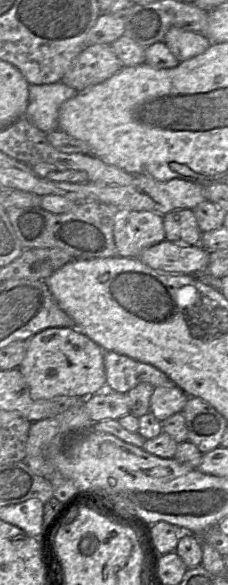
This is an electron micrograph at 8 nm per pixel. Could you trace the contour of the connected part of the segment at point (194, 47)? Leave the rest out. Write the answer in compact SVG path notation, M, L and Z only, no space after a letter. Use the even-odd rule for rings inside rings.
M171 27L166 32L163 42L179 62L204 53L212 43L204 33L178 27Z

